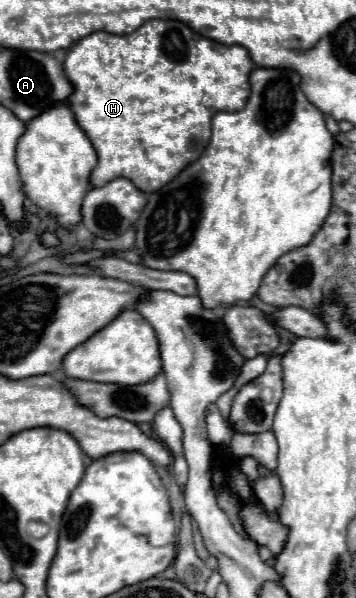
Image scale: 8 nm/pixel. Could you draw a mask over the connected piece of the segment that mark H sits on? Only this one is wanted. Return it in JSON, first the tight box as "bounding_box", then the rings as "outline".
{"bounding_box":[64,18,254,192],"outline":[[[154,18],[154,20],[148,20],[144,22],[138,30],[134,30],[132,34],[110,34],[110,32],[104,32],[104,30],[98,30],[98,32],[92,32],[88,34],[86,38],[78,40],[70,50],[68,50],[68,56],[64,60],[64,72],[66,76],[72,80],[74,84],[74,94],[68,98],[68,104],[76,116],[76,122],[80,124],[80,128],[86,132],[86,136],[90,138],[90,142],[94,144],[96,148],[96,154],[98,154],[98,164],[96,168],[92,170],[92,186],[104,186],[106,182],[114,180],[114,178],[120,178],[120,176],[126,176],[130,178],[140,190],[144,192],[158,192],[164,184],[168,184],[170,180],[174,180],[192,160],[198,160],[200,154],[204,152],[204,148],[208,146],[208,140],[210,140],[210,120],[216,112],[234,112],[234,110],[240,110],[244,108],[248,96],[250,96],[250,84],[248,84],[248,76],[254,68],[254,62],[248,54],[248,50],[244,46],[226,46],[226,44],[220,44],[220,42],[214,42],[214,40],[208,40],[200,34],[196,34],[188,24],[180,22],[180,20],[160,20],[160,18]]]}

